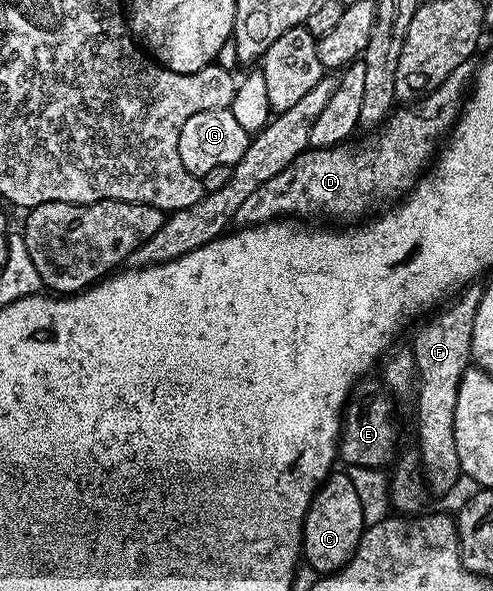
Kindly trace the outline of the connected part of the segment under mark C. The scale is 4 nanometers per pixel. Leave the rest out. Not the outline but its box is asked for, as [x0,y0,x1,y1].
[302,471,364,574]

